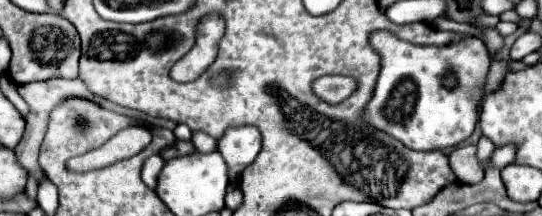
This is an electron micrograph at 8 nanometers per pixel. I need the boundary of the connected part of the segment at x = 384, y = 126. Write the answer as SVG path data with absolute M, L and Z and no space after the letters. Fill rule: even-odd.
M374 31L370 45L380 55L382 65L374 97L364 111L364 119L370 125L416 151L454 147L472 135L490 69L490 55L480 39L466 37L444 47L422 47L402 41L394 33ZM448 73L456 79L452 89L442 85Z

